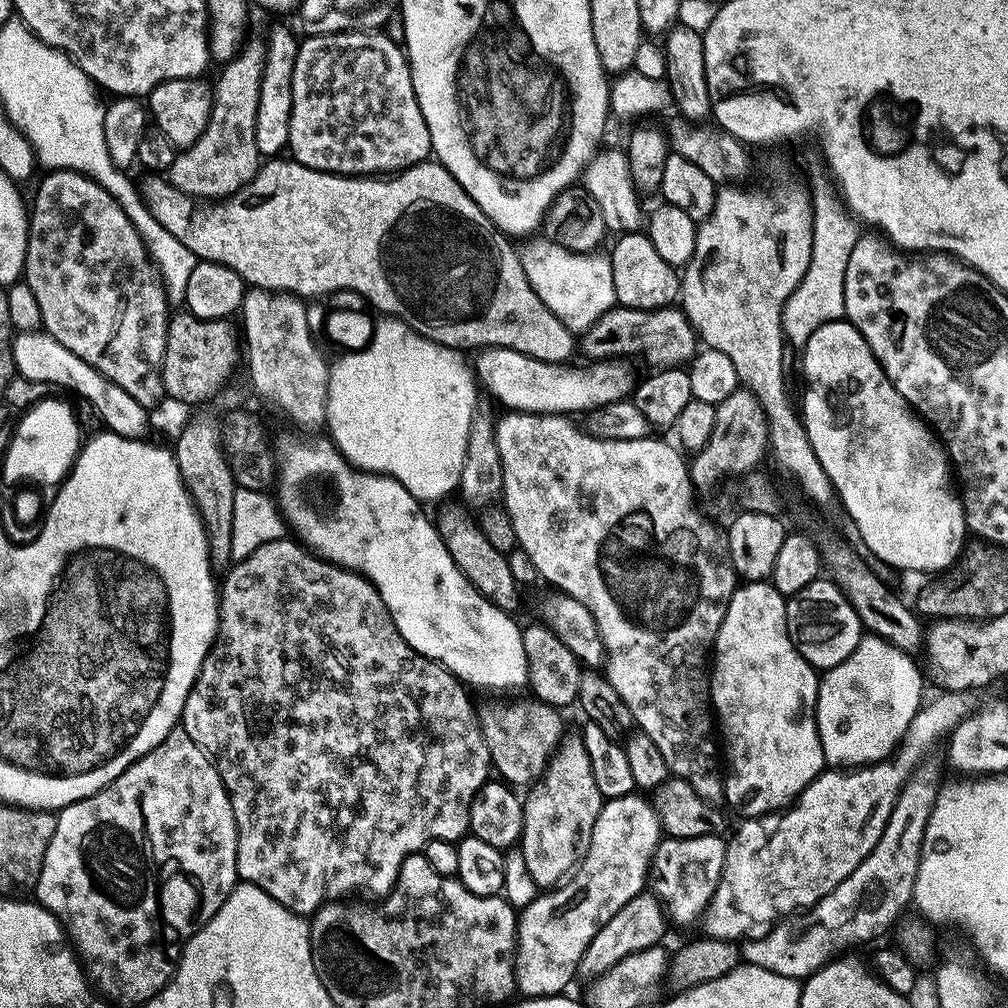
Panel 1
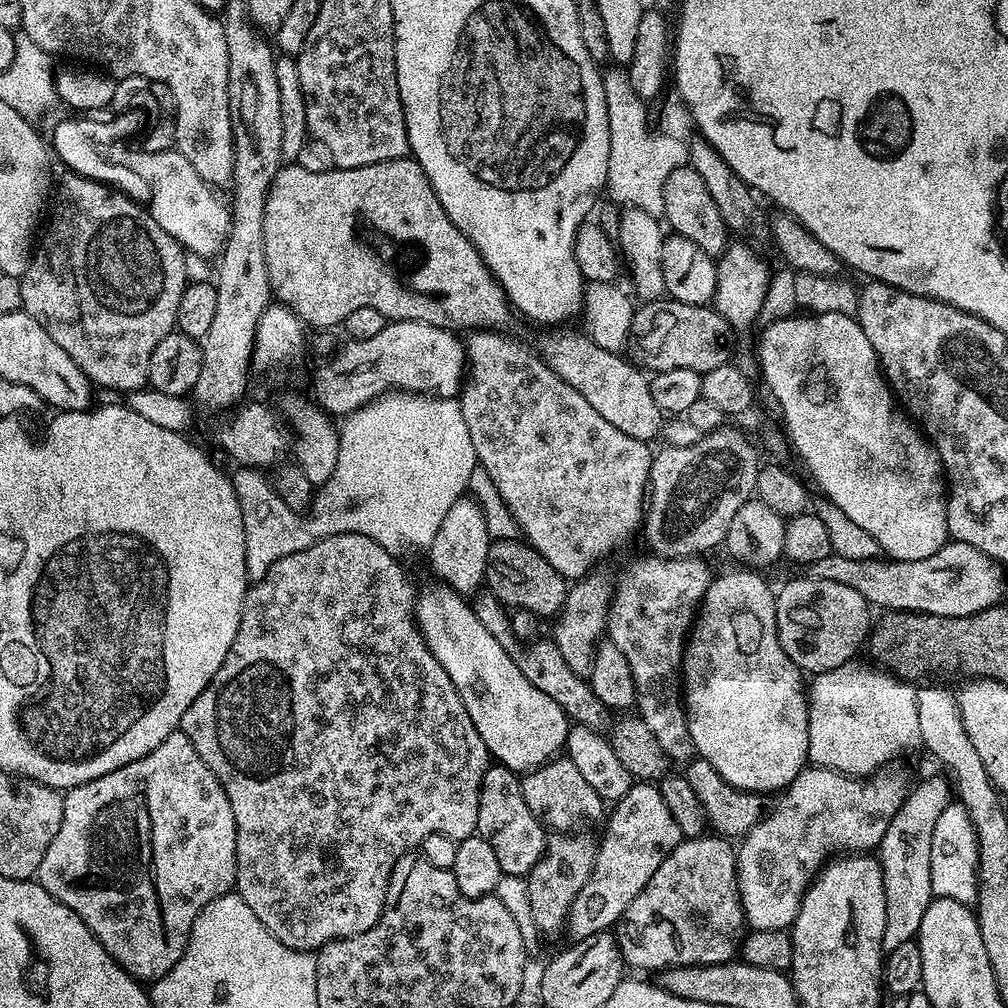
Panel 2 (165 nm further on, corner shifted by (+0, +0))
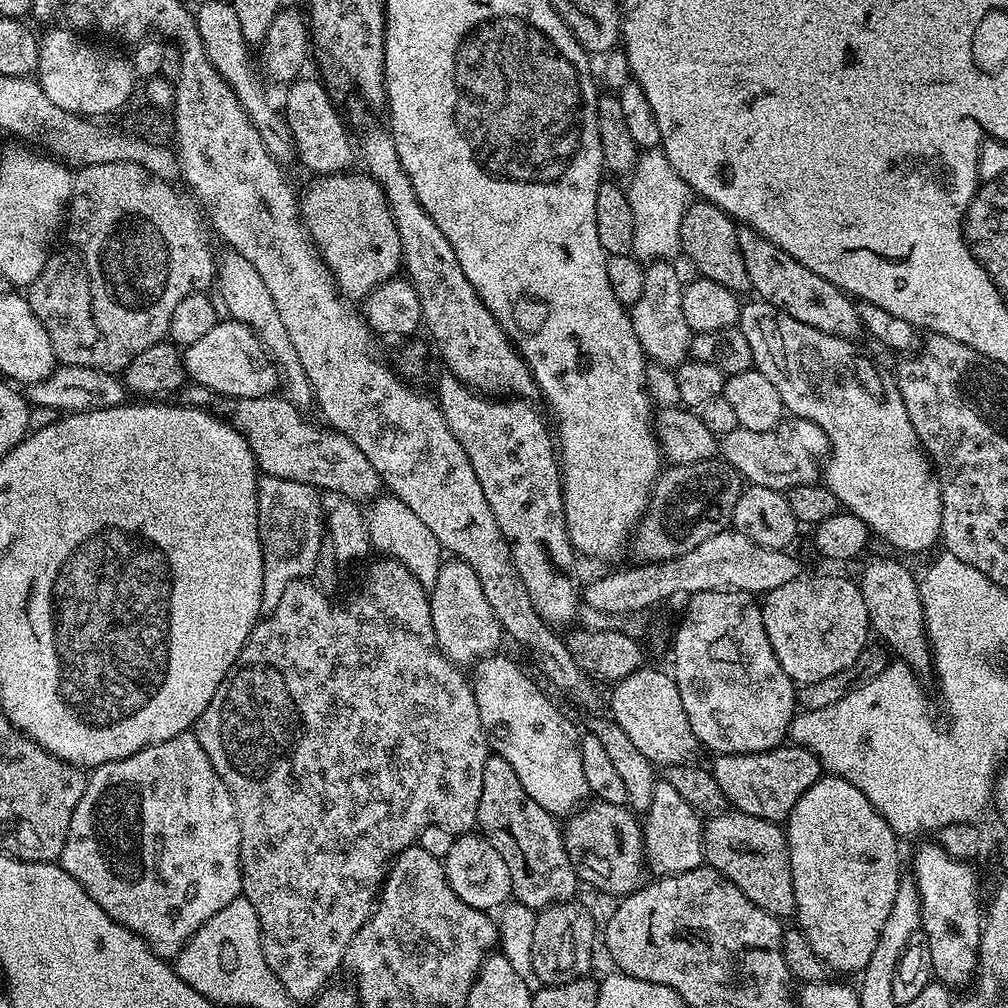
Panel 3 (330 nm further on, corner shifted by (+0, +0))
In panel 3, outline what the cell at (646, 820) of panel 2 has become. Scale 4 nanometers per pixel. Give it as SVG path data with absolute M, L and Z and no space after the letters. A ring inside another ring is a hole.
M657 782L653 786L653 800L642 816L644 833L644 859L647 867L656 871L657 877L682 874L705 863L704 830L701 817L690 806L690 802L679 796L674 786Z

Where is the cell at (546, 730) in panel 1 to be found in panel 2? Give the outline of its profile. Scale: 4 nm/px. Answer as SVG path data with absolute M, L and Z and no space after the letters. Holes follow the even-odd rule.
M553 758L546 764L527 773L521 779L522 798L526 798L526 806L539 818L545 829L556 834L572 834L583 824L599 825L606 816L606 804L598 794L594 794L591 786L574 770L574 762L567 758Z

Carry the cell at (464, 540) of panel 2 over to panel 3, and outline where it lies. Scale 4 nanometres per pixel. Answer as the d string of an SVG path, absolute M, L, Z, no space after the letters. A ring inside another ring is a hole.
M450 558L441 563L429 600L436 645L450 663L472 666L499 649L504 638L503 628L490 609L478 576L464 560Z

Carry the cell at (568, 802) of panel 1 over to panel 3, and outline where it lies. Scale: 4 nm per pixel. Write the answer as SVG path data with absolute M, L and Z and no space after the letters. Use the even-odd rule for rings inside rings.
M577 902L549 904L536 912L534 946L532 947L532 974L541 985L559 986L571 980L587 977L592 968L592 943L598 940L598 924Z

